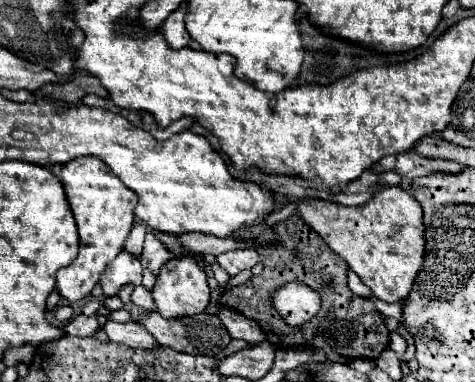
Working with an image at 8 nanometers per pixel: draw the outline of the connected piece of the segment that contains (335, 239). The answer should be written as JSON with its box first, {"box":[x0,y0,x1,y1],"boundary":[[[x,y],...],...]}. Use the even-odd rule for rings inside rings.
{"box":[298,186,424,302],"boundary":[[[376,186],[374,196],[364,206],[342,206],[322,198],[302,198],[298,200],[298,212],[306,224],[316,230],[324,242],[338,252],[354,270],[360,280],[374,292],[376,298],[384,302],[400,302],[408,296],[412,282],[422,266],[424,256],[424,224],[420,204],[400,186]]]}

